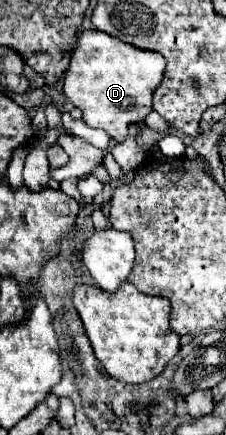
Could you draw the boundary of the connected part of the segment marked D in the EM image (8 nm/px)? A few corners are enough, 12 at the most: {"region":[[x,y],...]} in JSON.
{"region":[[87,30],[63,94],[115,142],[143,124],[165,58]]}

